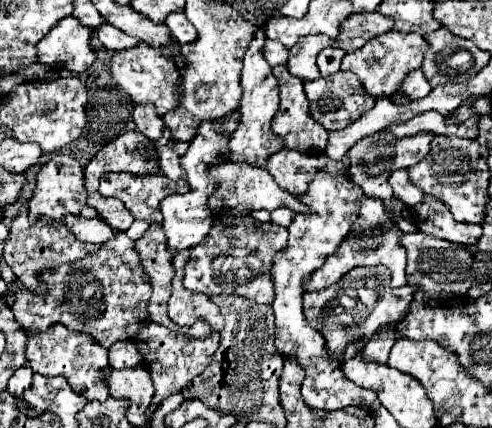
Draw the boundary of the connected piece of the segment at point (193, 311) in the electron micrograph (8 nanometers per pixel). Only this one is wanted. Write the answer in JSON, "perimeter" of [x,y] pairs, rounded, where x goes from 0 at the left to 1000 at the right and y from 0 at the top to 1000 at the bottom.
{"perimeter":[[[384,582],[364,586],[376,596],[360,596],[352,610],[356,624],[356,652],[352,652],[352,685],[343,699],[343,741],[352,755],[368,764],[384,764],[396,750],[413,745],[433,769],[453,769],[453,736],[445,731],[445,717],[429,708],[429,699],[413,685],[392,685],[372,671],[372,624],[384,605]]]}

